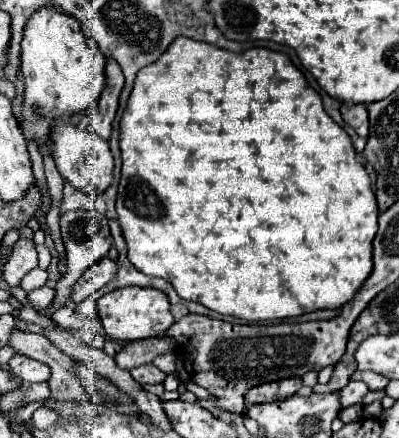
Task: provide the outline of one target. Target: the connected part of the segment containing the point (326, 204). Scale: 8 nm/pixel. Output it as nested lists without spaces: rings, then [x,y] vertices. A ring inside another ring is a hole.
[[[177,38],[167,52],[151,66],[145,66],[139,70],[137,78],[135,78],[135,86],[131,90],[127,108],[123,112],[121,118],[121,134],[119,134],[119,144],[121,144],[121,152],[123,152],[123,168],[121,168],[121,182],[119,182],[119,196],[117,196],[117,214],[119,214],[119,224],[123,230],[123,238],[127,242],[129,254],[127,258],[133,262],[133,266],[137,270],[141,270],[147,276],[161,276],[167,282],[173,284],[173,288],[177,290],[177,294],[183,300],[195,300],[203,306],[207,306],[209,310],[223,314],[223,316],[235,316],[235,318],[243,318],[249,322],[259,322],[259,320],[283,320],[283,318],[295,318],[301,314],[309,314],[313,310],[337,310],[341,306],[345,306],[347,302],[353,300],[353,296],[357,294],[357,290],[363,286],[363,282],[369,278],[371,270],[373,270],[373,238],[377,234],[377,216],[379,216],[379,208],[377,208],[377,200],[375,200],[375,192],[371,188],[371,178],[365,172],[363,164],[357,162],[357,154],[353,148],[353,142],[349,138],[349,134],[337,126],[337,122],[333,122],[333,118],[329,118],[329,114],[323,110],[321,104],[321,96],[307,84],[305,76],[291,64],[289,56],[283,52],[273,52],[267,48],[257,48],[245,54],[231,54],[227,50],[215,48],[211,44],[205,42],[195,42],[191,38]]]

